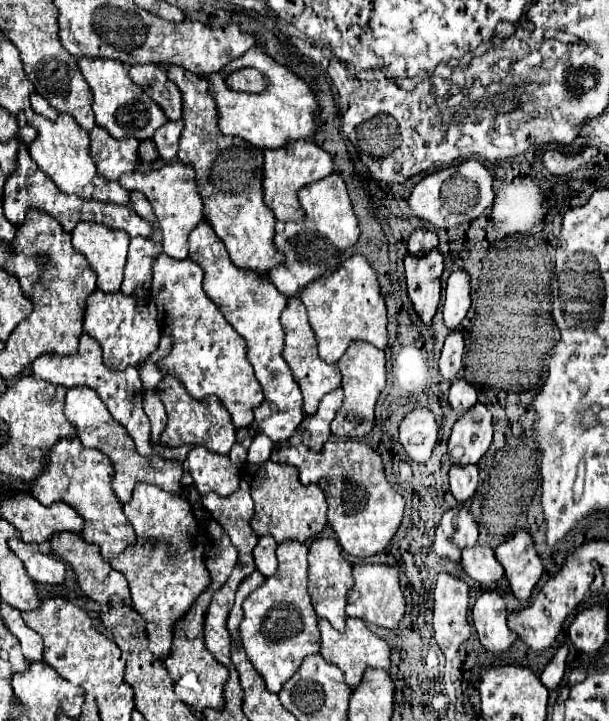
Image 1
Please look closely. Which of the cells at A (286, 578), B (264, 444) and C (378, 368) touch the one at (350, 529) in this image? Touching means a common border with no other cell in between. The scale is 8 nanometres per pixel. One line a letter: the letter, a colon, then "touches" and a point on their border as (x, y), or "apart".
A: apart
B: touches (271, 451)
C: touches (352, 438)

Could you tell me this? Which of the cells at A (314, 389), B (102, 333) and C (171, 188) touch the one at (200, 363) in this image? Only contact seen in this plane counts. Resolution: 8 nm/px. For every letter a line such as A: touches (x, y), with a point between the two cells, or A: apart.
A: apart
B: touches (157, 314)
C: touches (172, 257)

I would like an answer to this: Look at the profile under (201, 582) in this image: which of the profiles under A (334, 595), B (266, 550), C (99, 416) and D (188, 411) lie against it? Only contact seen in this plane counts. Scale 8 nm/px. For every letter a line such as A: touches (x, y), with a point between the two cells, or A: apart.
A: apart
B: apart
C: touches (151, 484)
D: apart

